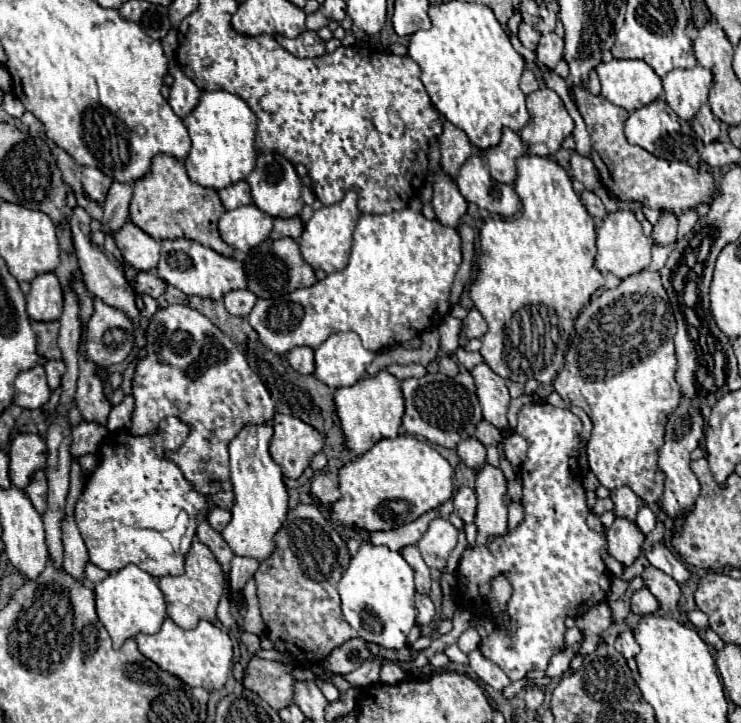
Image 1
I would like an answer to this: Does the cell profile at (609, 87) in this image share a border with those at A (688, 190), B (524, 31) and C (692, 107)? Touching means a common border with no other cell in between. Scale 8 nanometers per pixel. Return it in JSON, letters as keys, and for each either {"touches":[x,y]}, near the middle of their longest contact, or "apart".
{"A":{"touches":[614,103]},"B":"apart","C":{"touches":[662,87]}}

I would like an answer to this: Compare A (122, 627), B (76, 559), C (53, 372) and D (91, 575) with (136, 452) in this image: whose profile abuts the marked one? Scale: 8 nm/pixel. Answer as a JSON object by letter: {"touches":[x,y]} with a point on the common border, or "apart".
{"A":{"touches":[137,567]},"B":{"touches":[82,536]},"C":"apart","D":{"touches":[98,567]}}

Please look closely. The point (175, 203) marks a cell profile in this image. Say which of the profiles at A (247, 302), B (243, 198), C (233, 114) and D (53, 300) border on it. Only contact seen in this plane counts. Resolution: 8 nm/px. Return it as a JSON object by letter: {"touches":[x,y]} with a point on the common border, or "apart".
{"A":"apart","B":{"touches":[221,200]},"C":{"touches":[194,181]},"D":"apart"}

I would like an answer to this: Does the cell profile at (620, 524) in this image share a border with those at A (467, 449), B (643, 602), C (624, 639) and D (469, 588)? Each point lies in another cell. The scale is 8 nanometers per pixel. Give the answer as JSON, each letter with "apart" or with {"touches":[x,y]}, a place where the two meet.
{"A":"apart","B":"apart","C":"apart","D":{"touches":[606,540]}}

